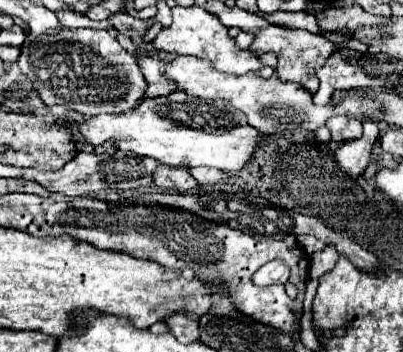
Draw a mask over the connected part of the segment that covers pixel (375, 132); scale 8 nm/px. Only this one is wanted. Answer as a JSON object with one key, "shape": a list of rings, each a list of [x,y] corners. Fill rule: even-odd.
{"shape":[[[363,119],[363,137],[359,139],[347,139],[335,145],[333,159],[341,171],[345,171],[347,177],[357,181],[363,171],[369,165],[369,157],[373,151],[373,145],[377,143],[377,137],[381,133],[381,123],[373,119]]]}

